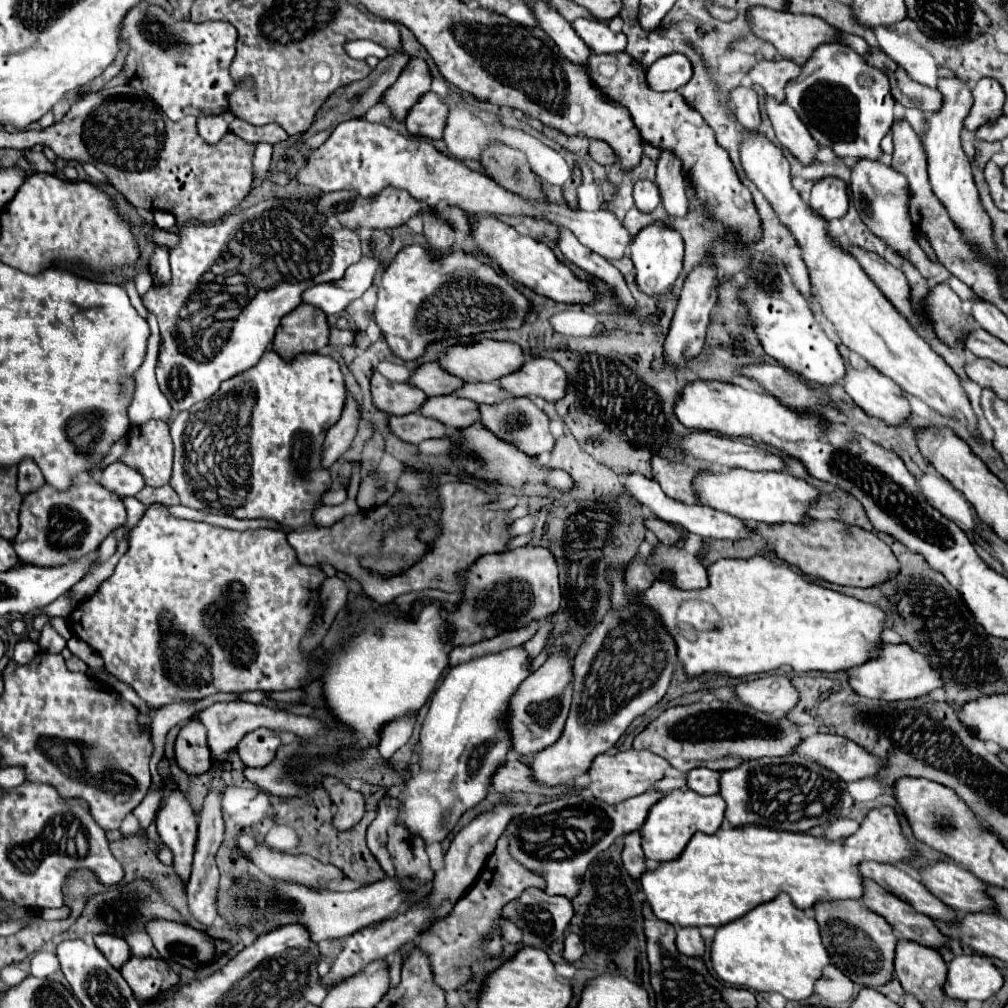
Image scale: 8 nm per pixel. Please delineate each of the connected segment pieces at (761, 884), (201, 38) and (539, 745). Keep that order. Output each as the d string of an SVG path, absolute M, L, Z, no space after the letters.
M878 806L872 808L866 818L862 820L856 834L844 838L844 840L824 840L814 838L810 834L794 834L794 832L778 832L768 830L760 826L742 826L732 830L718 830L716 834L708 836L698 832L692 836L684 852L674 862L664 862L656 870L648 870L642 876L642 892L646 894L648 904L652 906L652 912L656 918L674 924L676 928L686 926L722 926L728 924L746 912L750 912L754 906L774 900L780 892L790 894L792 902L800 910L808 910L818 902L836 902L836 900L858 900L862 898L862 874L858 866L866 860L874 860L880 864L896 864L896 862L908 862L916 854L916 848L908 842L908 838L902 834L898 812L892 806Z
M160 6L148 8L132 8L124 18L126 42L130 44L130 52L124 64L126 78L138 90L150 94L150 98L164 110L164 114L178 122L184 116L206 116L206 114L224 114L224 106L228 104L228 94L236 88L236 82L230 78L230 62L236 52L236 28L228 22L176 22L172 14L164 12Z
M552 654L548 660L520 686L510 702L508 726L512 730L514 750L518 754L538 754L558 742L572 702L572 662L570 654Z

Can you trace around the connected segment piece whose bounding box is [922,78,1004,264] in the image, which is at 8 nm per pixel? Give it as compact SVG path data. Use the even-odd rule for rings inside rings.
M942 78L938 82L938 90L944 94L944 106L936 114L932 114L932 118L928 120L928 132L924 134L924 140L922 140L926 156L928 156L928 174L930 174L932 190L938 196L938 200L946 206L956 226L964 230L962 234L970 242L974 242L982 252L986 252L986 260L1004 264L998 258L996 246L992 244L992 226L990 226L988 214L980 206L978 190L974 186L972 172L970 172L970 160L960 146L960 132L964 128L964 118L968 116L974 102L972 90L968 82L960 78Z

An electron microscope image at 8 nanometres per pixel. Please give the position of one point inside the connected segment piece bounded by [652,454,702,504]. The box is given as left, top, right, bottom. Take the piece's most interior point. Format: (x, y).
(678, 485)

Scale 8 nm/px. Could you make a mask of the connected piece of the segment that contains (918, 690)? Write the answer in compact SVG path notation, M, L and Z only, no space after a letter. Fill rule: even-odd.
M886 644L880 648L880 658L874 658L862 666L856 666L848 670L850 686L866 698L878 698L886 702L894 700L908 700L908 698L920 698L930 694L936 688L942 688L940 672L932 670L932 664L924 654L912 650L908 644Z

